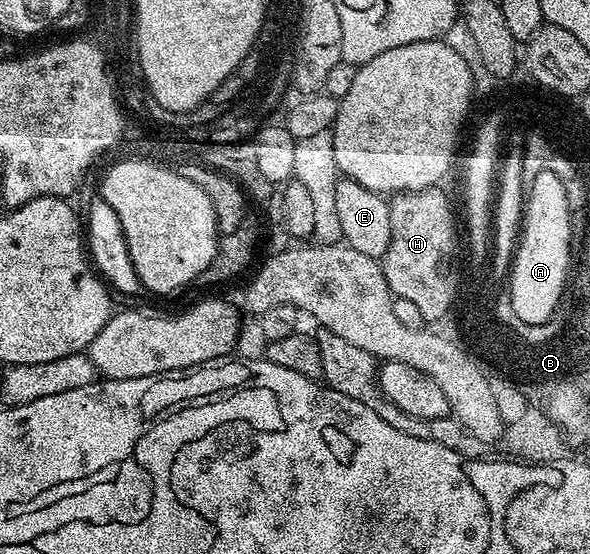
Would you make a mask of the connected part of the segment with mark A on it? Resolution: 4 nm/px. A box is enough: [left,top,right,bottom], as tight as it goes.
[509,174,573,324]

